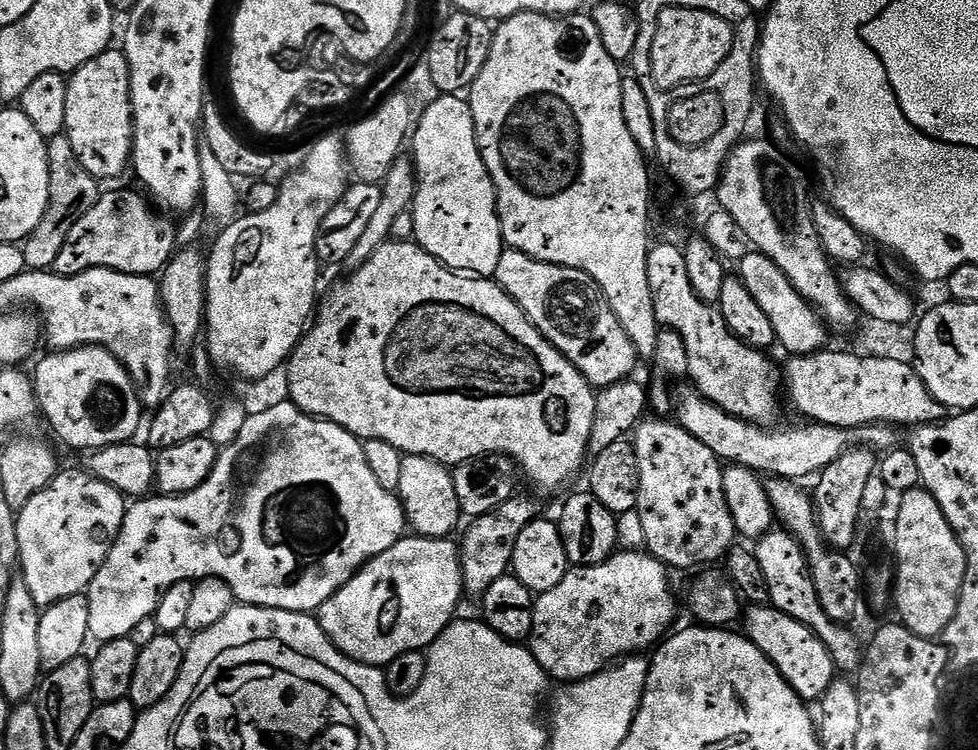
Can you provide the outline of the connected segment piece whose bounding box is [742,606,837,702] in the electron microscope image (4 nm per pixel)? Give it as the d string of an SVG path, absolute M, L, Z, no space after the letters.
M771 606L749 607L743 613L743 624L743 635L748 637L748 641L751 644L758 646L758 650L762 650L766 654L766 658L770 658L770 662L774 662L774 666L782 674L782 678L786 678L786 682L800 695L801 700L805 702L816 702L819 701L822 694L826 694L830 682L837 675L837 671L832 664L830 650L826 650L826 646L822 646L822 642L814 634L814 630L802 626L802 622L798 622L794 618L782 614L777 608Z

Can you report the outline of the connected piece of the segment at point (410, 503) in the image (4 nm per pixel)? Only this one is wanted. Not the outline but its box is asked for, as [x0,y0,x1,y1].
[398,455,461,538]

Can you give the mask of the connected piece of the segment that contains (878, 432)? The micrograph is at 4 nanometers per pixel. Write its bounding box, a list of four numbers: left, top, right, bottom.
[674,386,898,482]

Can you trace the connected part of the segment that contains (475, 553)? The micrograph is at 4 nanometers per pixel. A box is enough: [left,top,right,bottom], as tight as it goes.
[459,494,541,597]

